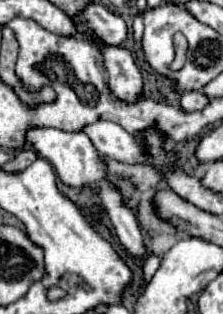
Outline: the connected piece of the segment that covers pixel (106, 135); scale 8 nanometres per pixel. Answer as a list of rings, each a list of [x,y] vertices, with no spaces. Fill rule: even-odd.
[[[96,121],[84,127],[84,133],[90,137],[100,155],[112,157],[128,165],[150,161],[150,157],[146,157],[146,149],[142,149],[142,141],[126,133],[118,123]]]

